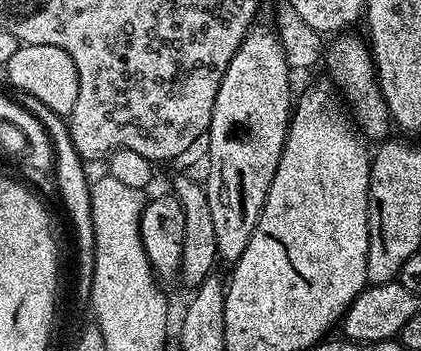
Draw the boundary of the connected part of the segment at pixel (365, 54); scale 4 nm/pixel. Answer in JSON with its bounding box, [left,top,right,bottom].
[326,35,390,138]

